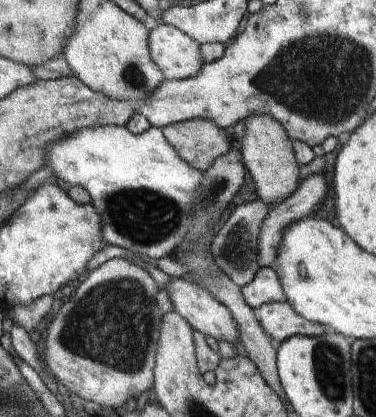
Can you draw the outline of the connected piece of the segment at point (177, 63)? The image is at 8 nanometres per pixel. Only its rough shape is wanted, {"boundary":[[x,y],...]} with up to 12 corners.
{"boundary":[[177,27],[149,31],[166,80],[198,75],[200,43]]}

